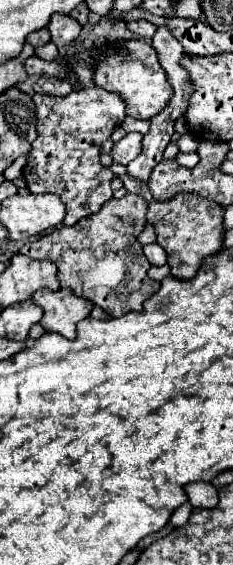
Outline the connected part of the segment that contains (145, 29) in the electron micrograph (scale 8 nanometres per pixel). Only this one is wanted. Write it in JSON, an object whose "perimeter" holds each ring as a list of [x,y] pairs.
{"perimeter":[[[144,18],[132,20],[132,22],[128,22],[126,26],[128,26],[130,32],[134,32],[134,34],[138,34],[138,36],[142,36],[142,38],[150,38],[150,36],[156,32],[156,26],[154,26],[152,22],[144,20]]]}

